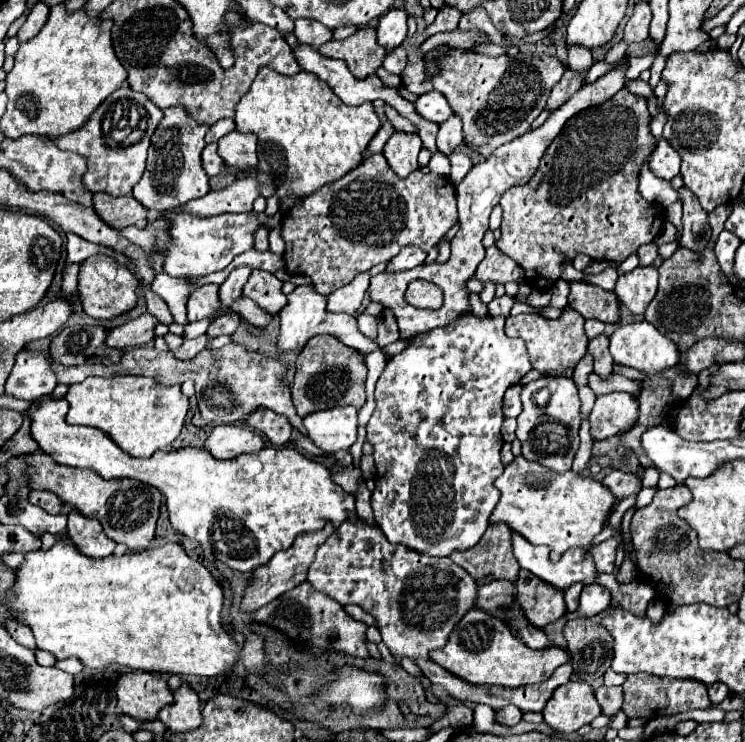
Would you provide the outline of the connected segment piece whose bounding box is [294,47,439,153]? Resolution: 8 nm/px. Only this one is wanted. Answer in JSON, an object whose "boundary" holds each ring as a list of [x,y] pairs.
{"boundary":[[[312,47],[294,49],[294,55],[296,55],[296,59],[298,59],[298,63],[300,63],[300,67],[302,67],[304,71],[314,73],[314,75],[318,75],[322,81],[326,81],[326,83],[334,89],[334,93],[336,93],[344,103],[348,103],[348,105],[360,105],[360,103],[364,103],[364,101],[376,101],[376,99],[380,99],[380,101],[392,105],[402,117],[406,117],[406,119],[416,127],[416,131],[418,131],[418,135],[420,135],[424,147],[430,149],[432,153],[436,153],[436,135],[439,130],[439,125],[430,123],[430,121],[424,121],[424,119],[416,113],[414,103],[408,101],[408,99],[404,99],[404,97],[400,95],[398,87],[388,87],[388,85],[384,85],[384,83],[380,81],[378,75],[374,75],[374,77],[366,77],[366,79],[356,79],[356,77],[350,73],[348,65],[344,65],[344,61],[322,57],[322,55],[320,55],[316,49],[312,49]]]}

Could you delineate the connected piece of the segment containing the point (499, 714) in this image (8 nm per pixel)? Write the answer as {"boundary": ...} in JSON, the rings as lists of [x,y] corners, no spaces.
{"boundary":[[[506,705],[504,709],[495,711],[496,721],[504,725],[516,725],[522,719],[522,711],[516,709],[514,705]]]}

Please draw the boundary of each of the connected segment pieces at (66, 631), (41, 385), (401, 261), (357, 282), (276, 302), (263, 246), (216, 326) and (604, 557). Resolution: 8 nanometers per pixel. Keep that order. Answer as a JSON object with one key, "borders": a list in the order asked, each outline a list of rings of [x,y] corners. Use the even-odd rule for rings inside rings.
{"borders":[[[[70,539],[60,541],[44,553],[40,553],[40,551],[26,553],[26,561],[18,569],[14,595],[16,595],[16,599],[10,603],[10,607],[14,611],[22,613],[22,621],[32,629],[38,649],[46,649],[46,651],[54,653],[56,659],[78,657],[86,667],[92,667],[92,669],[102,669],[102,667],[108,667],[108,665],[116,663],[120,667],[130,667],[130,669],[140,669],[140,671],[158,671],[158,673],[174,673],[174,675],[206,675],[206,677],[210,677],[210,675],[230,673],[238,663],[242,663],[244,669],[260,669],[262,665],[268,665],[264,637],[260,633],[250,633],[242,641],[242,645],[234,641],[234,637],[228,633],[228,629],[222,625],[222,619],[220,619],[222,617],[222,607],[224,607],[224,589],[222,589],[222,585],[210,575],[210,571],[200,561],[188,557],[186,551],[176,543],[166,543],[166,545],[160,545],[160,547],[144,549],[140,553],[132,553],[132,555],[126,553],[122,557],[112,555],[112,557],[94,559],[94,557],[84,557],[72,545]]],[[[20,351],[6,379],[6,395],[28,401],[50,395],[58,383],[48,363],[48,351]]],[[[406,247],[404,251],[400,251],[392,261],[386,263],[386,271],[408,271],[408,269],[414,269],[418,265],[422,265],[426,259],[426,253],[422,249],[416,249],[416,247]]],[[[360,273],[350,285],[336,289],[334,293],[328,295],[328,309],[336,311],[336,313],[348,313],[348,315],[356,315],[362,297],[368,289],[368,281],[370,275],[368,273]]],[[[254,269],[252,277],[244,285],[244,295],[250,297],[266,313],[276,313],[286,305],[286,295],[282,293],[282,281],[264,269]]],[[[260,225],[260,229],[256,229],[254,233],[254,249],[260,249],[260,251],[268,249],[268,229],[264,225]]],[[[226,313],[222,317],[218,317],[210,327],[208,327],[208,335],[210,337],[218,337],[218,335],[234,335],[234,331],[238,329],[238,325],[242,323],[240,313]]],[[[608,539],[600,545],[592,547],[592,561],[598,573],[610,574],[614,571],[614,557],[616,557],[616,541]]]]}

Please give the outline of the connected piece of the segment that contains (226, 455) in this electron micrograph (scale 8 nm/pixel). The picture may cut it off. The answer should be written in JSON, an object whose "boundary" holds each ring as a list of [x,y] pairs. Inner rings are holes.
{"boundary":[[[236,425],[214,427],[204,445],[204,449],[214,459],[234,459],[242,453],[256,453],[262,447],[264,441],[256,431],[246,427],[236,427]]]}

